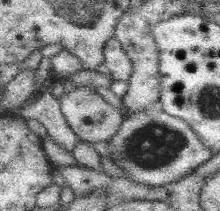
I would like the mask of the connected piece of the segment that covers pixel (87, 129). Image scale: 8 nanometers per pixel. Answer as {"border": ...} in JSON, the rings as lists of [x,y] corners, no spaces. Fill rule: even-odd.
{"border":[[[87,86],[66,91],[60,100],[69,125],[87,143],[109,142],[125,125],[126,110],[113,106]]]}

